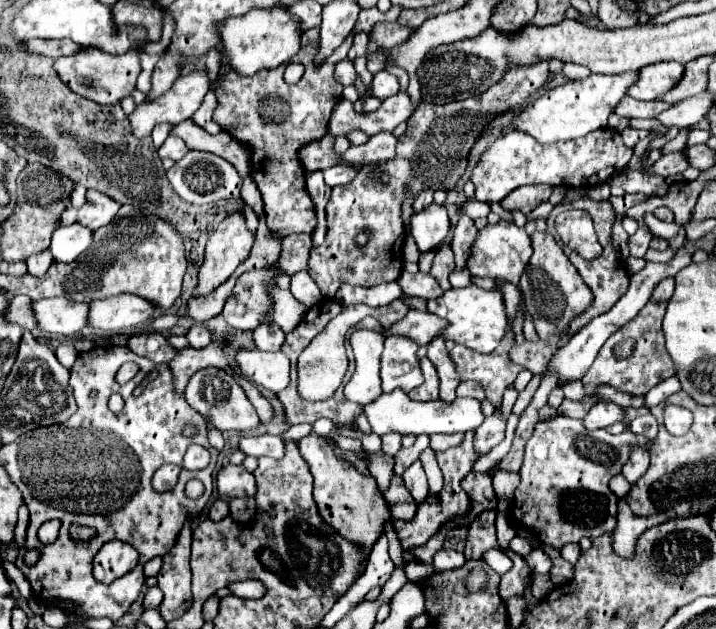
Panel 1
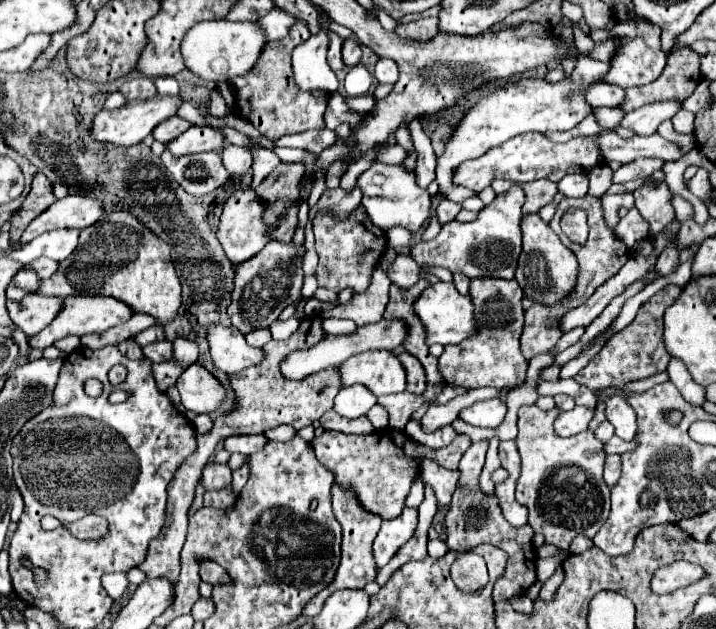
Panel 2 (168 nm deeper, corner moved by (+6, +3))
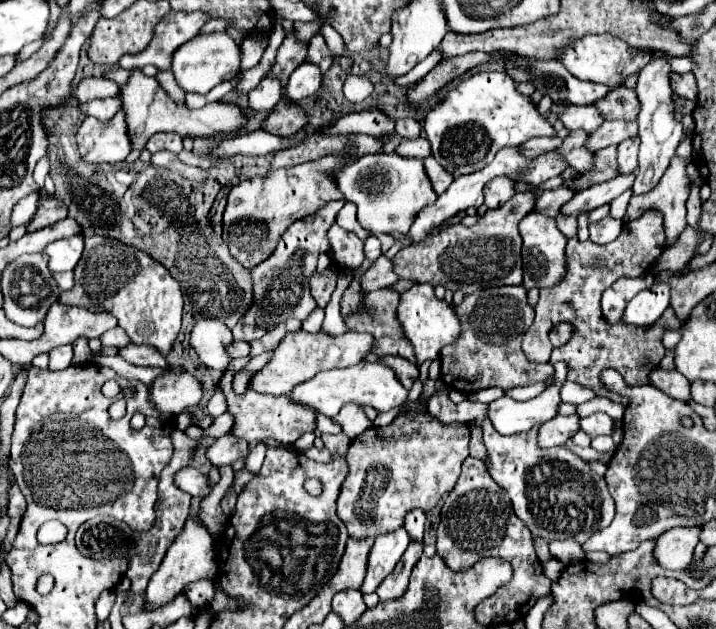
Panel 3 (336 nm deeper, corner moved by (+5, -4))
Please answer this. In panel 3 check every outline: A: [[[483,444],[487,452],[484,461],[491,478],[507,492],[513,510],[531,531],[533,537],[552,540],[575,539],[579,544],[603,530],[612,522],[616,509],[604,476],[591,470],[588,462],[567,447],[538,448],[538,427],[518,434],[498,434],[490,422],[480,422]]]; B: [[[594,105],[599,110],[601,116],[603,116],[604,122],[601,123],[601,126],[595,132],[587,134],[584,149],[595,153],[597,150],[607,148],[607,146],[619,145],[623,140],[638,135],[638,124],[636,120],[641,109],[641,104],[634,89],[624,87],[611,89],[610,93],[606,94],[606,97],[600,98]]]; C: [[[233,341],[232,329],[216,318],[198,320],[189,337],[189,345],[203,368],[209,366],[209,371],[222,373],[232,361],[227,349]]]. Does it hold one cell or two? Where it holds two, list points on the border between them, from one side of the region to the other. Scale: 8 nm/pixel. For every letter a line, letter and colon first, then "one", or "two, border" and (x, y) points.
A: one
B: two, border (604, 120), (622, 119), (635, 121)
C: one

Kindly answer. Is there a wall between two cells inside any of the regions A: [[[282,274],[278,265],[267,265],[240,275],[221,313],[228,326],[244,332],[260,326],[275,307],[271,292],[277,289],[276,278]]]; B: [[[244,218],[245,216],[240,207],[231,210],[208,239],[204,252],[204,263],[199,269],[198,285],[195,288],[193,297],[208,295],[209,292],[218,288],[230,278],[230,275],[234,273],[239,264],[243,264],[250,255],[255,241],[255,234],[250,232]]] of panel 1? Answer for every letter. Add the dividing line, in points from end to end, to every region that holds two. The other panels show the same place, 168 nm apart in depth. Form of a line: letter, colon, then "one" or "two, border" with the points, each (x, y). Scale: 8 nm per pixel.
A: one
B: one

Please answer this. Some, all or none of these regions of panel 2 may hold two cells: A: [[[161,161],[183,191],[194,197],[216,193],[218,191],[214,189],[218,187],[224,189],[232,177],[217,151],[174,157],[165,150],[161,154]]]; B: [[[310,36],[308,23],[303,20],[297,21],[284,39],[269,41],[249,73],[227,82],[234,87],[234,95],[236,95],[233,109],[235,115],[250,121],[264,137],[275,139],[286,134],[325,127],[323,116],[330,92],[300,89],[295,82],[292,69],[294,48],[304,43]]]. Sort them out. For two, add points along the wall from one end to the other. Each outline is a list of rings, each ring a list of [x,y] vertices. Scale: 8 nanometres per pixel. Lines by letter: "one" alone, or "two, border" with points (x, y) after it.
A: one
B: one

